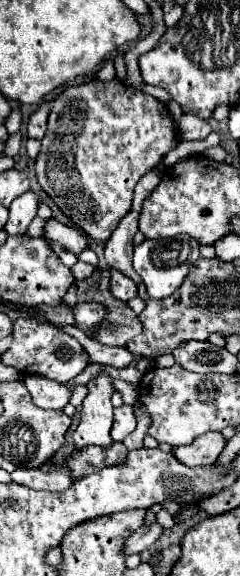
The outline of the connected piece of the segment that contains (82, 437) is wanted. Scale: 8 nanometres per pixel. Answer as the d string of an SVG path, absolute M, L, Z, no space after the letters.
M98 373L92 381L86 383L88 395L82 401L80 411L80 425L74 431L74 445L78 449L86 445L104 445L112 443L110 429L112 429L112 403L110 397L114 393L112 377L108 373Z

